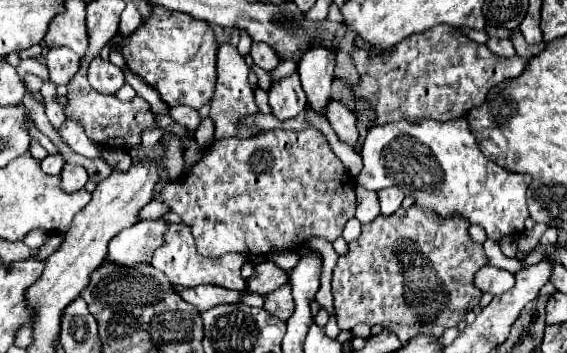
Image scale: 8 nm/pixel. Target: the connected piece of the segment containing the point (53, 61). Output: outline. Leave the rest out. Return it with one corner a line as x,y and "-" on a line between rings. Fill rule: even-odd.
54,48
46,54
50,80
56,85
67,85
80,68
80,58
68,48

